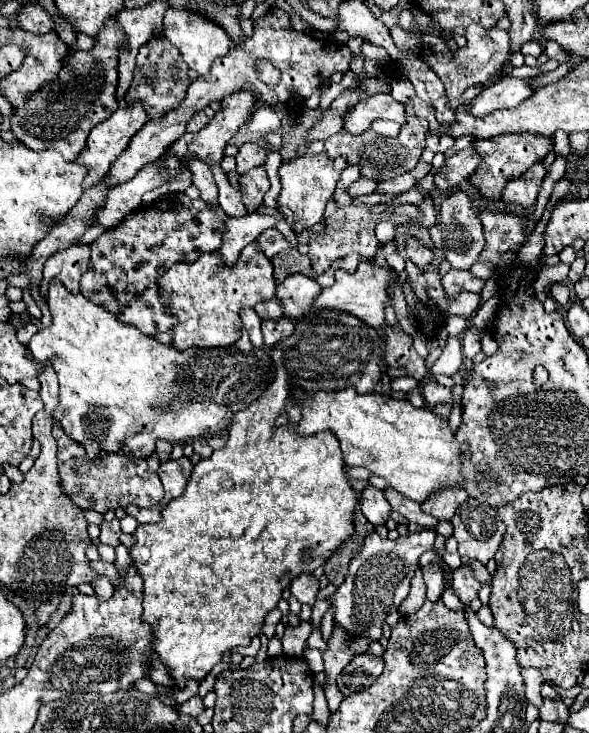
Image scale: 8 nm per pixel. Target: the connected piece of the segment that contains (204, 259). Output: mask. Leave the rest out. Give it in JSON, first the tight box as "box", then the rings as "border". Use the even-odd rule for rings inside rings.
{"box":[159,244,275,350],"border":[[[257,244],[245,246],[233,266],[227,266],[217,252],[205,252],[191,264],[173,264],[167,274],[159,278],[161,300],[177,316],[177,324],[173,326],[173,346],[185,350],[193,346],[215,348],[235,344],[243,328],[239,310],[273,298],[275,288],[273,264]]]}

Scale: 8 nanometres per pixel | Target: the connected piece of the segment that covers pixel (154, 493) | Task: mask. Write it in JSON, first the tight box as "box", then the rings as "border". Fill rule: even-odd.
{"box":[53,424,163,512],"border":[[[53,424],[53,438],[57,440],[57,464],[63,492],[81,508],[107,512],[135,504],[139,508],[153,508],[163,498],[163,484],[155,472],[151,472],[147,460],[123,453],[102,452],[98,460],[85,458],[85,448],[77,440],[69,440],[61,424]]]}

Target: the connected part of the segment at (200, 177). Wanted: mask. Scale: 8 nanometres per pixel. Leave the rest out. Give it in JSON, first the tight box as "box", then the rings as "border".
{"box":[185,158,217,204],"border":[[[185,158],[185,166],[191,172],[193,184],[199,188],[201,198],[205,202],[217,204],[217,184],[215,184],[213,174],[211,174],[209,166],[205,164],[205,160],[201,160],[201,158]]]}

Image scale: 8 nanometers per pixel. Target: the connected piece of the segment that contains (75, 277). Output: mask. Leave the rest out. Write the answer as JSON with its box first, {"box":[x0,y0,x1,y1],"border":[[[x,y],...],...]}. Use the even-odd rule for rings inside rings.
{"box":[39,244,89,298],"border":[[[79,244],[69,250],[55,252],[45,262],[45,268],[43,268],[43,282],[39,286],[41,296],[45,298],[45,290],[47,290],[47,284],[51,278],[59,278],[69,292],[77,294],[79,280],[81,280],[83,272],[87,270],[87,262],[89,262],[89,244]]]}

